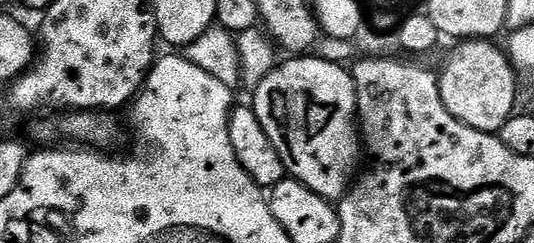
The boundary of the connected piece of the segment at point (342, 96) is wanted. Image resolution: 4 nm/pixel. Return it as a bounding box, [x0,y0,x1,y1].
[254,56,362,200]

